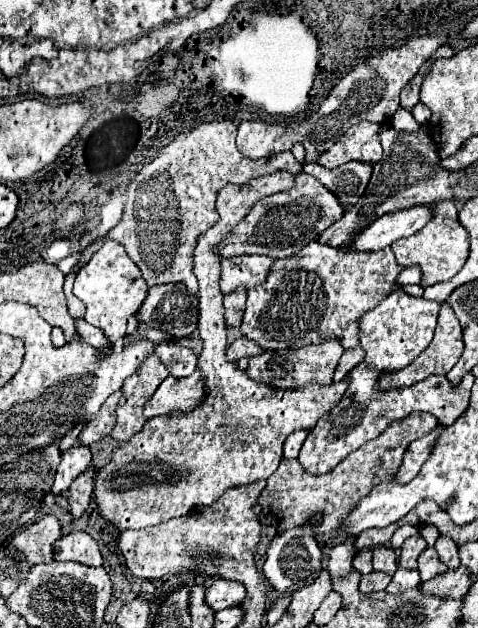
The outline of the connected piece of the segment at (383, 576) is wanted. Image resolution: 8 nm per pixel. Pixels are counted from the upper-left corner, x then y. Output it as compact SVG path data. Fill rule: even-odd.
M369 573L369 575L363 575L361 581L359 581L359 591L361 593L371 593L371 591L383 591L387 585L389 585L391 577L387 577L387 573Z

